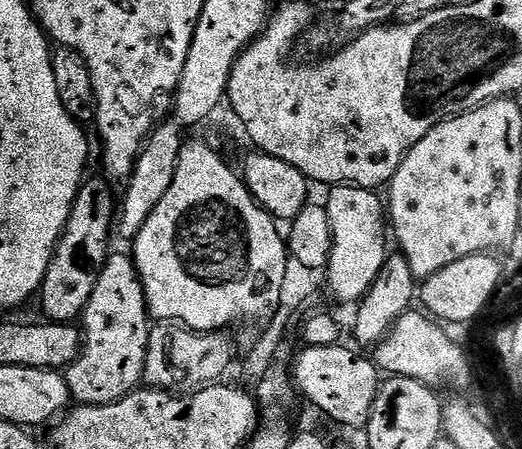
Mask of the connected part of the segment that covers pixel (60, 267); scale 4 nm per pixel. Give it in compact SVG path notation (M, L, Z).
M85 179L80 185L80 193L70 210L70 218L64 227L64 233L60 236L60 241L56 243L56 249L52 255L50 266L44 275L44 281L38 293L40 308L45 312L47 319L52 322L72 322L83 313L86 302L90 294L94 292L96 279L100 276L100 271L104 269L104 262L110 255L108 249L108 235L114 232L114 217L118 212L118 196L112 193L113 185L107 179L100 180Z

